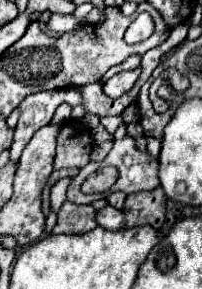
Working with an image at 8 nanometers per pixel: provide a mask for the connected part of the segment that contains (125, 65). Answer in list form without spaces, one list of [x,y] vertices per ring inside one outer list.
[[[130,55],[126,61],[122,61],[120,65],[116,65],[116,67],[112,67],[108,73],[106,73],[106,77],[104,79],[110,79],[112,75],[116,75],[118,71],[126,71],[126,69],[136,69],[138,65],[140,65],[140,55]]]

